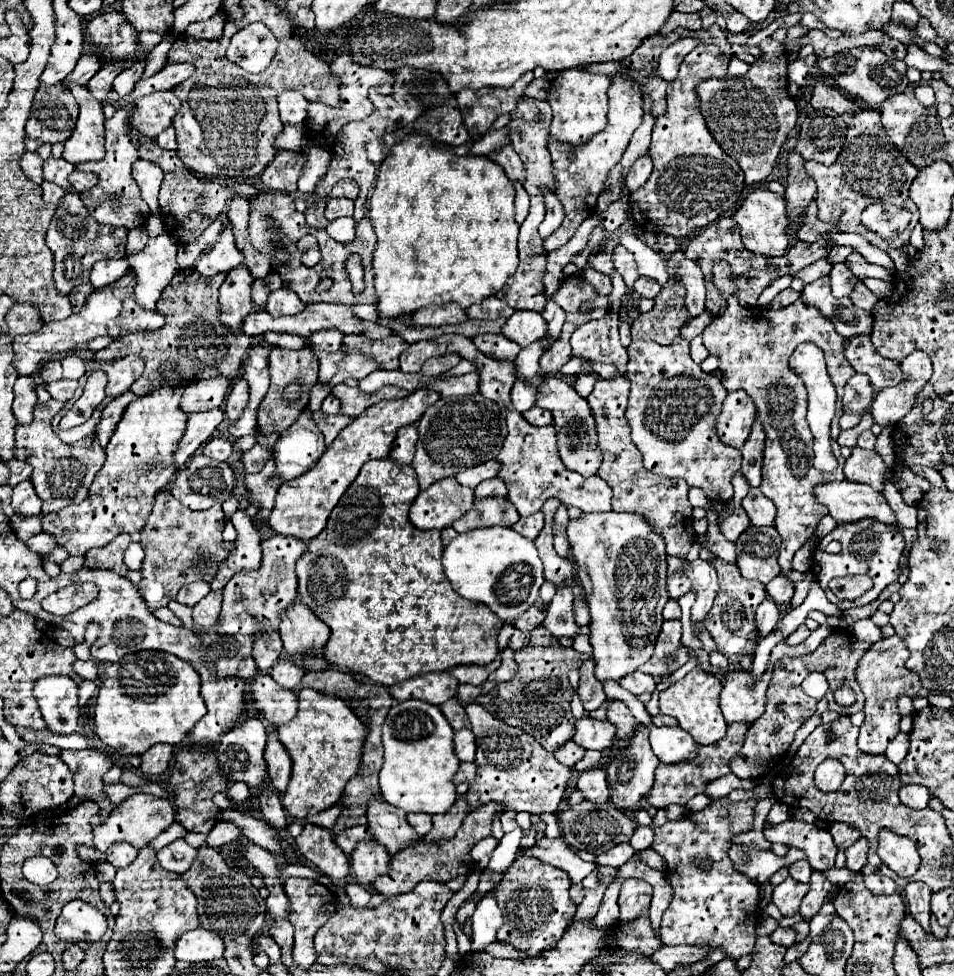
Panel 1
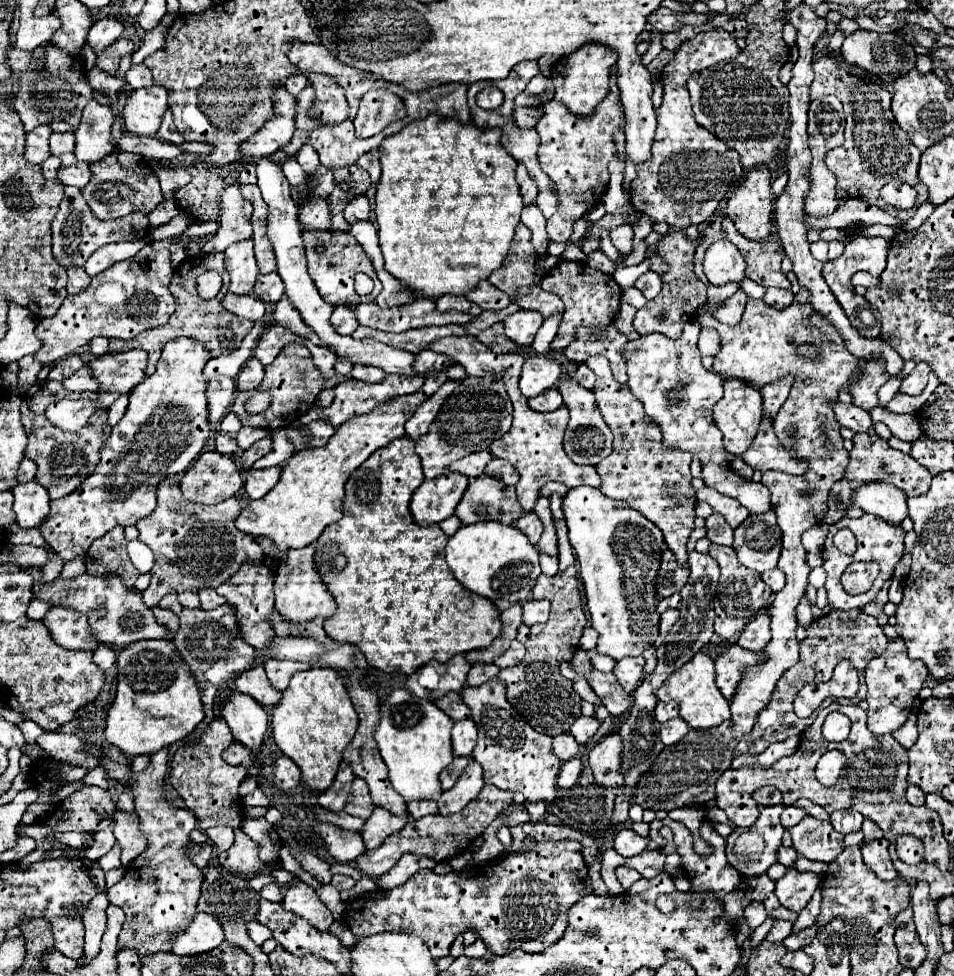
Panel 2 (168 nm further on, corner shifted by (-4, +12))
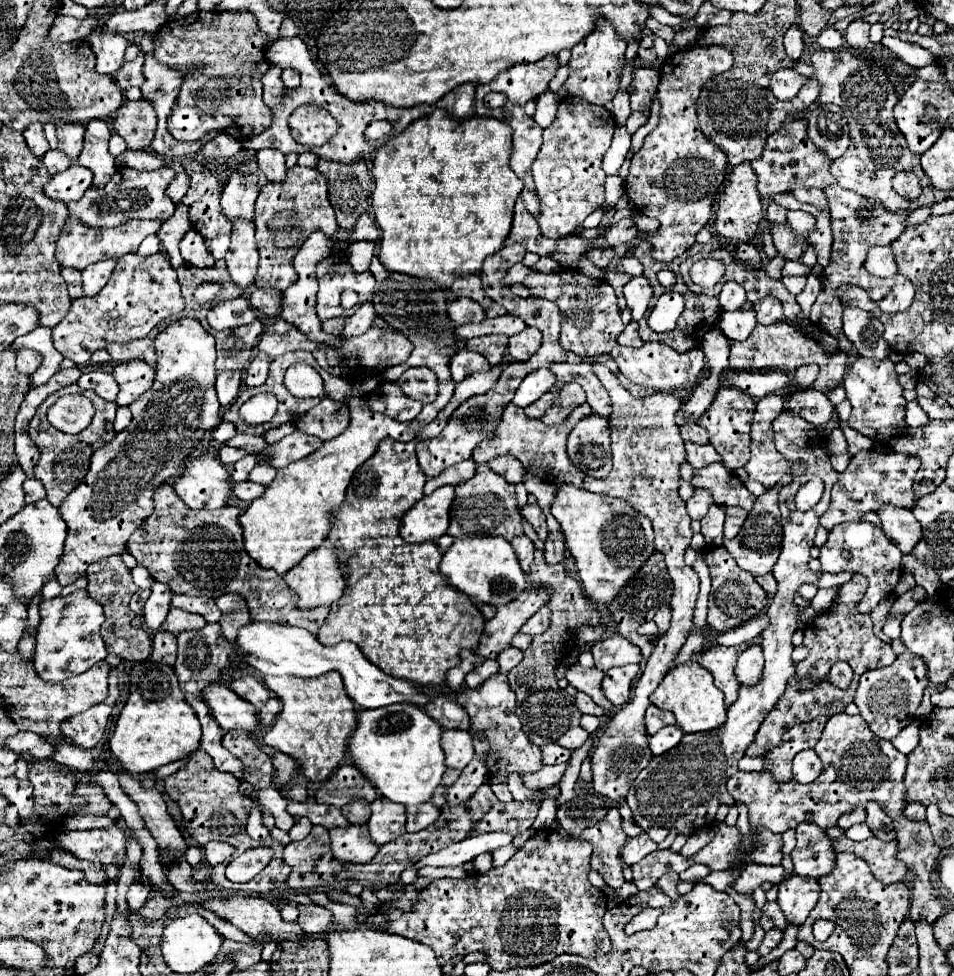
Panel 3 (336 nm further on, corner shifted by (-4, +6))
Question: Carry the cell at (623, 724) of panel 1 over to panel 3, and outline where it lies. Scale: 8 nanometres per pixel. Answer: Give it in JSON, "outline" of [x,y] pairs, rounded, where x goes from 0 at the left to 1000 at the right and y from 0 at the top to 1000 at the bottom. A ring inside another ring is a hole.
{"outline":[[[603,679],[601,683],[596,683],[596,685],[592,688],[592,694],[594,694],[594,698],[596,698],[605,708],[615,710],[626,722],[630,722],[632,726],[640,728],[643,722],[636,718],[632,706],[630,706],[630,698],[632,698],[632,694],[634,694],[632,688],[628,688],[628,685],[613,685],[613,683],[609,683],[607,679]]]}

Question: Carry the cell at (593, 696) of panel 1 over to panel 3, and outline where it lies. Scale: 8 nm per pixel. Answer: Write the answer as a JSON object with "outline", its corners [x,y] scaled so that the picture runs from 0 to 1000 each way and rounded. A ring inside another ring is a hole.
{"outline":[[[605,710],[603,712],[603,720],[605,720],[605,724],[607,724],[607,728],[609,731],[617,731],[617,733],[626,733],[626,735],[630,735],[634,728],[628,724],[628,722],[624,722],[622,718],[619,718],[619,714],[615,714],[613,710]]]}

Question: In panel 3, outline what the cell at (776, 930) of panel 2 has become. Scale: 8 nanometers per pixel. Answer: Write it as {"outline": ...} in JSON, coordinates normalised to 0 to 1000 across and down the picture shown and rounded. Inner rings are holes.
{"outline":[[[810,950],[810,952],[806,952],[804,956],[802,956],[802,960],[800,960],[800,964],[798,964],[798,968],[796,968],[796,978],[798,981],[802,981],[808,972],[812,972],[817,966],[819,966],[819,962],[821,962],[821,954],[819,952],[814,952],[814,950]]]}

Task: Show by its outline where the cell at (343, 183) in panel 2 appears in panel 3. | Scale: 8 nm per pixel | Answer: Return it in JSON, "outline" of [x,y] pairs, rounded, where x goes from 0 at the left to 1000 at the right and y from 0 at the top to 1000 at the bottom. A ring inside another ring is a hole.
{"outline":[[[334,163],[332,173],[345,185],[345,206],[351,214],[353,228],[357,235],[368,235],[374,222],[387,212],[387,200],[391,185],[383,167],[357,169],[351,165]]]}

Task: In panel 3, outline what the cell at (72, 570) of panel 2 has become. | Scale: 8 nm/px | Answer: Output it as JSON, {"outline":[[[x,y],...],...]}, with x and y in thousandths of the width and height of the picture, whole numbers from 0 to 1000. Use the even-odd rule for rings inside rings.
{"outline":[[[83,603],[70,612],[60,612],[45,616],[41,620],[43,638],[39,642],[39,663],[37,663],[37,688],[47,698],[66,698],[70,694],[83,692],[97,683],[102,677],[112,673],[104,642],[110,634],[108,624],[102,616],[95,616],[89,603]]]}

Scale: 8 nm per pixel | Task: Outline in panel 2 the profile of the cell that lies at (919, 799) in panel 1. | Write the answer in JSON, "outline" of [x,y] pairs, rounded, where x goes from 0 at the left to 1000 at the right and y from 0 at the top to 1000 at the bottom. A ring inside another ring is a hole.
{"outline":[[[953,804],[953,808],[951,808],[951,823],[955,823],[955,825],[970,825],[970,813],[963,806]]]}

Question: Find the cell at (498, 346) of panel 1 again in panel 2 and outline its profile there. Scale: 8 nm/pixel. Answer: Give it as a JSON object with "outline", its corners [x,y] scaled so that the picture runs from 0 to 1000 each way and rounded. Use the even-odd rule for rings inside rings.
{"outline":[[[519,331],[519,333],[515,333],[513,337],[504,339],[504,341],[500,343],[500,347],[502,347],[506,353],[510,353],[515,360],[519,360],[519,362],[536,362],[536,360],[542,358],[542,356],[536,351],[536,347],[529,345],[529,341],[527,341],[527,331]]]}

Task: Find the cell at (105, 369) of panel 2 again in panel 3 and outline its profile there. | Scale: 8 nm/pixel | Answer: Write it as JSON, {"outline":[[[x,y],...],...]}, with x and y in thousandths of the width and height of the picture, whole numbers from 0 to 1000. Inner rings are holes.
{"outline":[[[131,370],[118,376],[118,386],[125,392],[123,415],[137,415],[148,403],[152,403],[162,388],[162,380],[152,370]]]}

